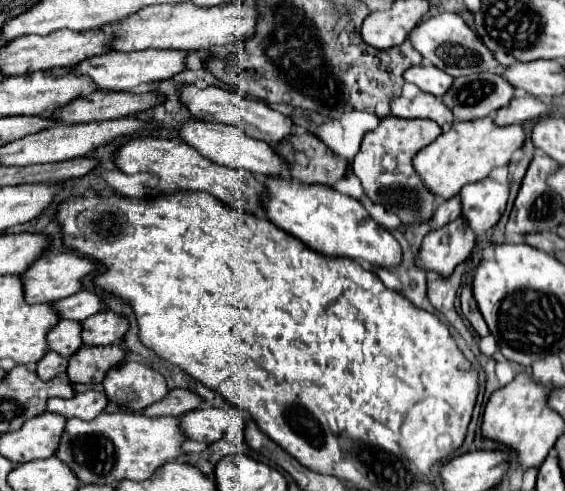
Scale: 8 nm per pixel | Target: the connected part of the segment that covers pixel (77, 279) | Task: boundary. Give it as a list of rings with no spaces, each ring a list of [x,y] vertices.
[[[48,252],[44,256],[40,256],[28,272],[24,272],[22,280],[24,280],[24,294],[26,294],[26,302],[28,304],[52,304],[56,300],[68,298],[76,292],[80,292],[84,288],[84,278],[90,276],[96,270],[96,264],[80,254],[56,254],[56,252]]]

